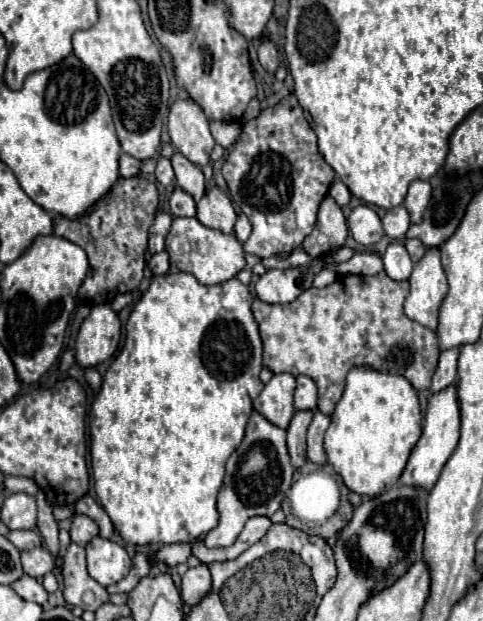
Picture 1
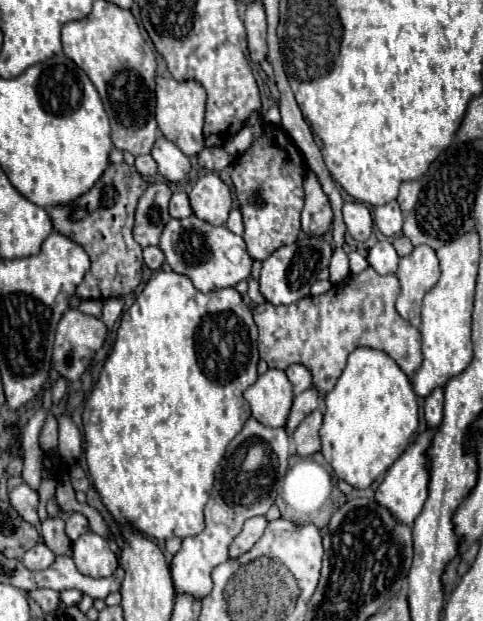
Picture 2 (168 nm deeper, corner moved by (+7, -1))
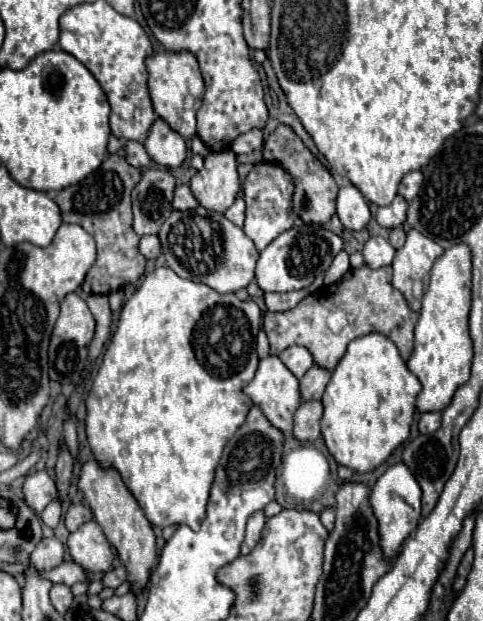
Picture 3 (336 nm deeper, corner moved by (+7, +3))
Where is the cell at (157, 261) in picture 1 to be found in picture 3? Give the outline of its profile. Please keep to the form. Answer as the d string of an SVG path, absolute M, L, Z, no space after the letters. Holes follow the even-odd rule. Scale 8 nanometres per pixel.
M142 236L140 238L140 252L146 258L156 258L160 254L160 240L158 240L158 236Z

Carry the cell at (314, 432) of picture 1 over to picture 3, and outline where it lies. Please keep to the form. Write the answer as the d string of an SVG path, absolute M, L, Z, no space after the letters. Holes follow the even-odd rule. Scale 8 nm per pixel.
M302 402L294 414L294 436L300 442L316 440L320 436L320 418L322 418L322 402Z

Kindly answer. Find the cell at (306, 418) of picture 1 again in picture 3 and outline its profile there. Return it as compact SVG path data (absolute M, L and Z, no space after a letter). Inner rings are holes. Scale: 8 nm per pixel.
M312 366L302 378L300 378L300 394L302 394L302 400L320 400L324 390L326 390L326 384L330 380L330 370L324 370L322 366Z

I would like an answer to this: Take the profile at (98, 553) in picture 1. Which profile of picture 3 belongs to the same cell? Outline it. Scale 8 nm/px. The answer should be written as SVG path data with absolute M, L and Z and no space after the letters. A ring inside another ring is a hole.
M90 520L80 526L68 538L68 552L72 560L82 566L86 572L108 572L114 562L114 552L106 540L98 522Z

